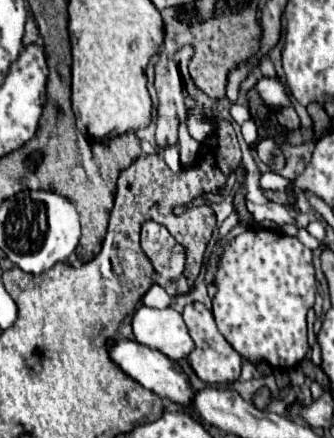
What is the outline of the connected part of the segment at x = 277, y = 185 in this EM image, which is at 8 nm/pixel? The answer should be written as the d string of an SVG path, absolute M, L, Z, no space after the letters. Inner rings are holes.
M272 171L264 173L260 183L262 183L264 189L278 189L278 191L284 191L286 187L290 187L290 183L288 183L284 177L280 177L278 173L272 173Z

